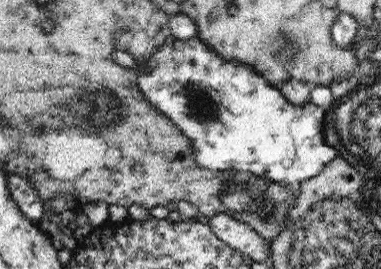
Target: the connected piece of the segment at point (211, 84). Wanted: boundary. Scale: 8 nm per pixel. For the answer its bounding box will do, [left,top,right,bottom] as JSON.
[140,37,338,189]

